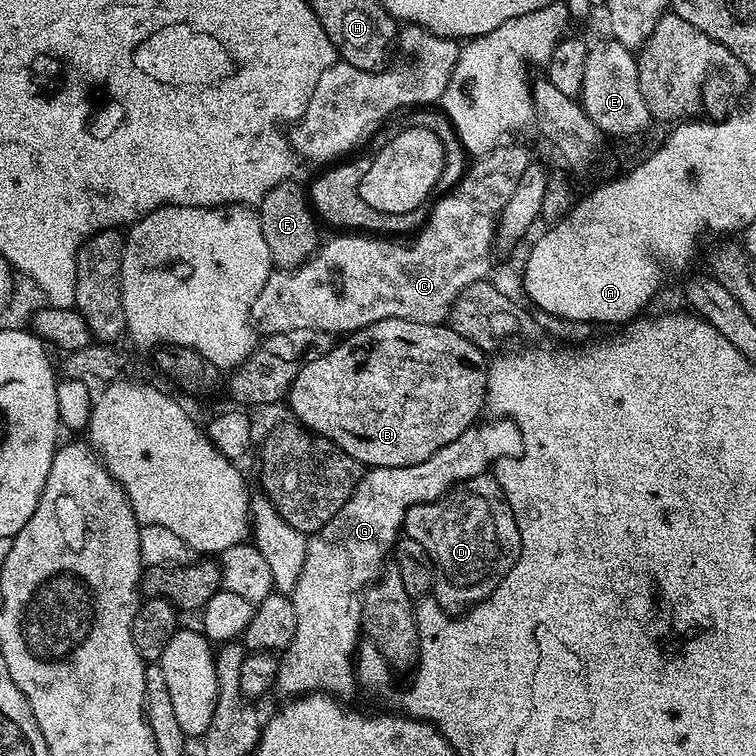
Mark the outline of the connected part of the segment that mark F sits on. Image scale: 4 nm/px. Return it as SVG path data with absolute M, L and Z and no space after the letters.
M289 178L278 186L271 188L258 205L258 215L262 222L262 236L266 238L266 246L270 246L272 263L277 269L291 270L300 267L310 259L321 243L322 237L316 229L317 217L310 203L310 196Z

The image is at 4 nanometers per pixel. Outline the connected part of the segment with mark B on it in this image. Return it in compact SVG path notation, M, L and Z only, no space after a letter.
M386 318L382 322L374 322L370 326L359 328L356 332L347 333L341 340L344 340L341 344L340 341L333 343L331 350L322 354L322 358L314 358L314 362L306 362L306 366L302 366L298 378L294 378L292 389L288 391L286 404L292 407L293 414L297 416L293 417L309 432L334 441L346 454L350 454L350 458L354 458L362 466L401 468L402 466L414 466L418 462L426 462L430 458L430 454L438 454L438 450L442 450L442 446L454 442L454 438L458 438L458 434L473 427L481 419L480 411L483 413L486 408L484 395L488 385L489 361L481 348L474 346L474 342L462 338L462 334L455 332L452 327L444 324L410 322L402 318Z

